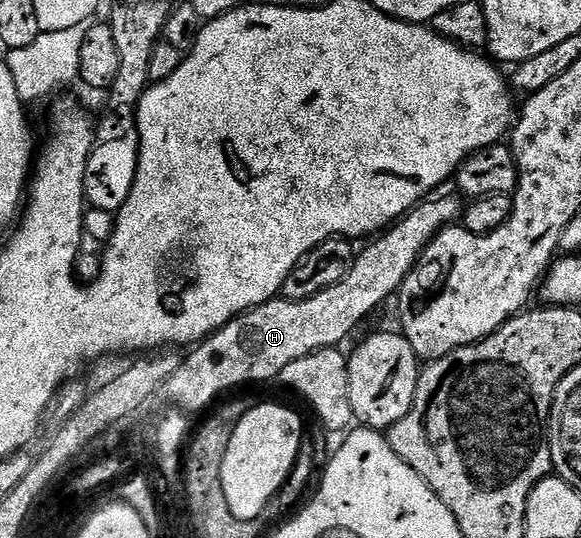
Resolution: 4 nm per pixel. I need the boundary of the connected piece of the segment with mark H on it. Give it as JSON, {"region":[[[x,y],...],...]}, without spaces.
{"region":[[[456,194],[453,195],[445,195],[442,199],[437,199],[438,197],[429,197],[424,201],[417,204],[413,210],[407,212],[405,215],[402,215],[400,219],[396,220],[382,234],[380,237],[374,238],[372,240],[373,243],[370,247],[365,247],[356,252],[355,258],[353,260],[353,267],[349,271],[349,275],[347,277],[343,277],[343,281],[339,281],[335,285],[331,285],[327,289],[323,289],[323,293],[315,293],[315,297],[311,297],[310,299],[304,299],[303,301],[290,301],[289,299],[282,299],[280,297],[276,299],[272,299],[271,301],[267,301],[263,305],[259,305],[258,307],[252,307],[250,311],[244,311],[239,317],[235,317],[228,323],[227,326],[221,327],[218,331],[213,332],[212,335],[209,336],[208,339],[196,344],[192,348],[193,351],[190,355],[186,354],[184,358],[181,360],[181,364],[179,365],[179,369],[175,369],[175,373],[171,373],[171,377],[165,383],[163,388],[163,395],[166,395],[167,398],[173,402],[172,406],[174,408],[180,409],[186,413],[194,413],[193,411],[201,411],[205,406],[208,405],[209,402],[212,401],[216,395],[221,395],[224,391],[229,391],[232,387],[237,387],[240,383],[265,383],[268,379],[276,380],[283,369],[287,369],[287,365],[291,365],[291,361],[299,361],[299,357],[307,357],[311,353],[315,353],[316,351],[321,351],[324,347],[335,347],[340,348],[342,346],[341,342],[344,341],[345,338],[348,337],[349,334],[352,333],[353,330],[356,329],[357,326],[360,325],[361,322],[364,321],[365,318],[368,317],[369,314],[372,313],[376,307],[381,307],[385,302],[392,300],[394,296],[400,292],[401,286],[403,285],[403,281],[408,275],[411,273],[411,269],[417,264],[417,258],[420,257],[421,254],[425,251],[425,246],[429,244],[440,231],[444,231],[446,227],[456,224],[458,220],[462,218],[463,215],[463,203],[460,198]]]}

